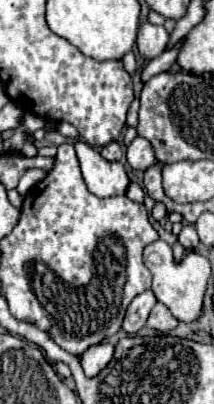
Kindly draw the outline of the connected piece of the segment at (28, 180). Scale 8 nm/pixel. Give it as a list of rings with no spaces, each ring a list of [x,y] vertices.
[[[35,168],[35,170],[27,170],[25,174],[23,174],[23,178],[19,180],[19,186],[17,186],[17,192],[21,194],[21,196],[25,196],[39,180],[43,180],[47,176],[47,172],[45,170],[39,170],[39,168]]]

